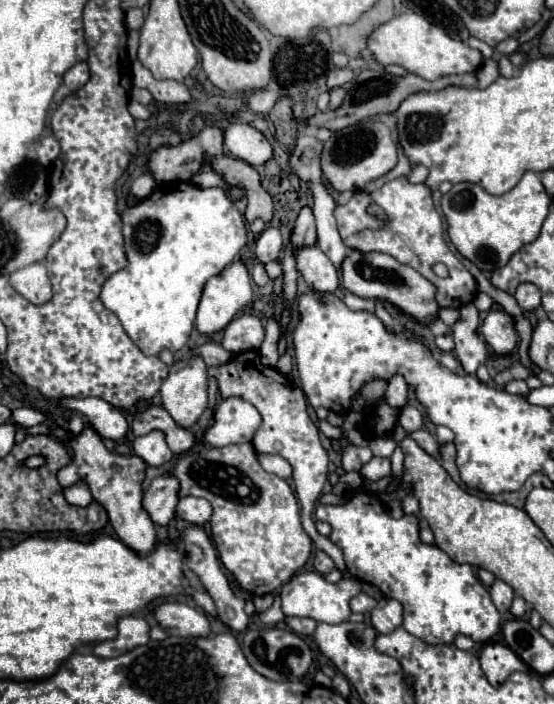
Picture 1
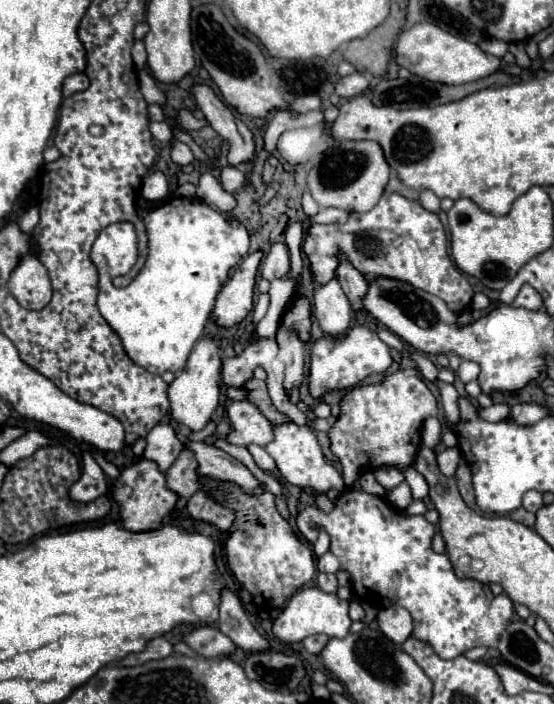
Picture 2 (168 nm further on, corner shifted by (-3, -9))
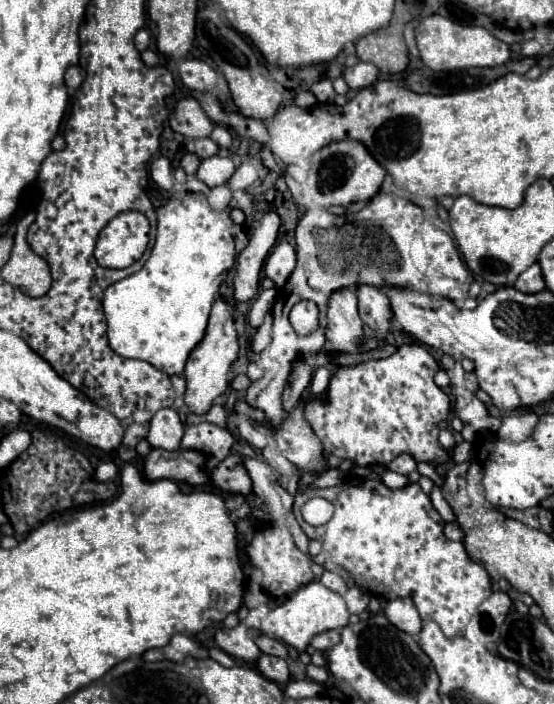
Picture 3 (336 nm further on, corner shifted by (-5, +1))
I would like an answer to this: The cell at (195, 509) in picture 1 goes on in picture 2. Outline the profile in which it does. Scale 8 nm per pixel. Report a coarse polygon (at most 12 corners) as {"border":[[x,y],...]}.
{"border":[[205,490],[195,492],[187,510],[195,520],[229,530],[231,508],[215,502]]}

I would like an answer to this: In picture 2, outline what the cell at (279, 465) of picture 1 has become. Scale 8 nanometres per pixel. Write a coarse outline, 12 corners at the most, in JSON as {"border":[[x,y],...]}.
{"border":[[251,444],[247,450],[261,470],[273,472],[275,462],[265,448]]}

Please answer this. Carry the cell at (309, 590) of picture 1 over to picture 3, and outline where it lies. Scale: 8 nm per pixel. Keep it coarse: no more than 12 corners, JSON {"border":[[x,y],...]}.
{"border":[[319,580],[271,610],[263,628],[308,665],[313,634],[349,624],[341,594]]}

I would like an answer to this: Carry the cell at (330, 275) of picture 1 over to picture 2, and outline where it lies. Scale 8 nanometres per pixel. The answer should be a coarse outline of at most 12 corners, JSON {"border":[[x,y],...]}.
{"border":[[339,280],[315,286],[315,318],[327,336],[349,330],[351,304]]}

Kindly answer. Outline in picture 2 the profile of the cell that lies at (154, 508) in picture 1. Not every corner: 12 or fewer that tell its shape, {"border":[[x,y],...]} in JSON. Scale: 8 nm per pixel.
{"border":[[183,448],[167,470],[169,488],[177,508],[201,488],[191,450]]}

